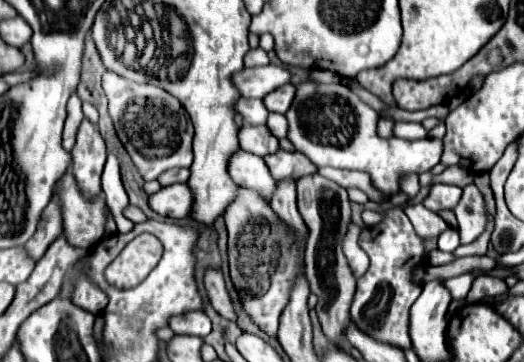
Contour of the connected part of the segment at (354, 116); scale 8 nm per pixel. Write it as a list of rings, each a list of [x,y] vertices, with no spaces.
[[[302,82],[296,86],[298,94],[294,106],[286,112],[290,134],[288,140],[302,152],[314,166],[324,168],[346,168],[370,174],[374,186],[380,192],[392,196],[400,190],[400,180],[408,174],[428,172],[440,162],[442,140],[402,140],[402,138],[380,138],[376,132],[378,112],[370,108],[344,84],[318,84]]]

